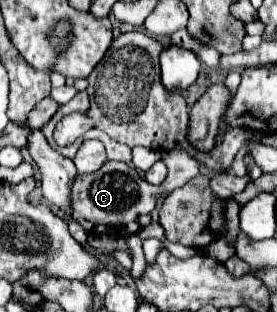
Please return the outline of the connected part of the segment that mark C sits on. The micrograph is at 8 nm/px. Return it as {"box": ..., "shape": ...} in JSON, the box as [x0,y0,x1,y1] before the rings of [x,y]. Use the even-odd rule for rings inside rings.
{"box":[71,150,199,236],"shape":[[[171,150],[163,154],[163,162],[169,168],[169,174],[165,178],[163,184],[159,186],[149,186],[141,180],[141,174],[131,168],[125,162],[111,162],[107,160],[105,166],[93,174],[81,174],[75,178],[73,190],[71,190],[71,206],[73,206],[73,214],[71,218],[75,222],[79,222],[85,232],[93,234],[93,236],[131,236],[137,234],[141,230],[139,226],[139,216],[141,214],[151,214],[151,210],[155,208],[155,202],[167,194],[171,194],[173,190],[181,188],[187,180],[191,180],[193,176],[199,174],[199,162],[195,162],[187,152],[183,150]]]}

